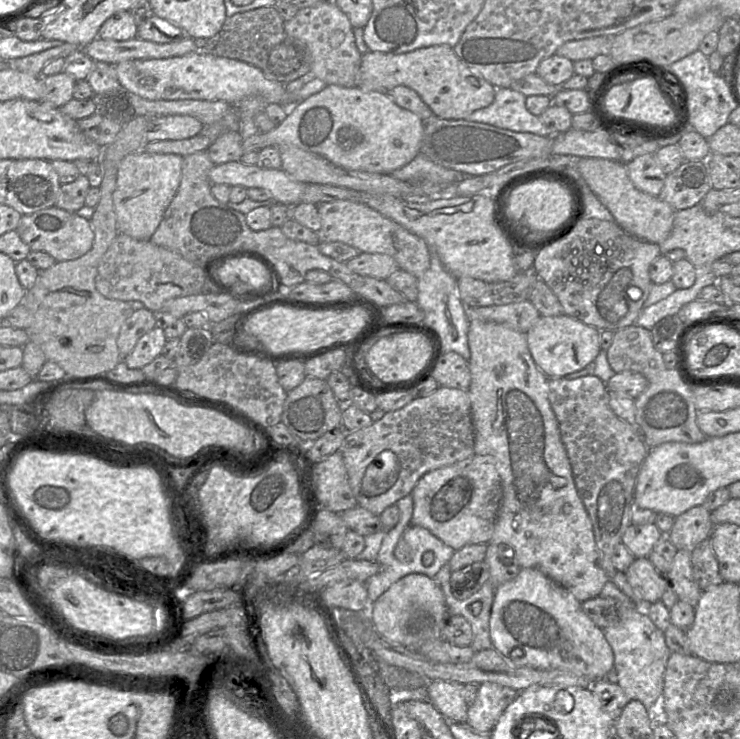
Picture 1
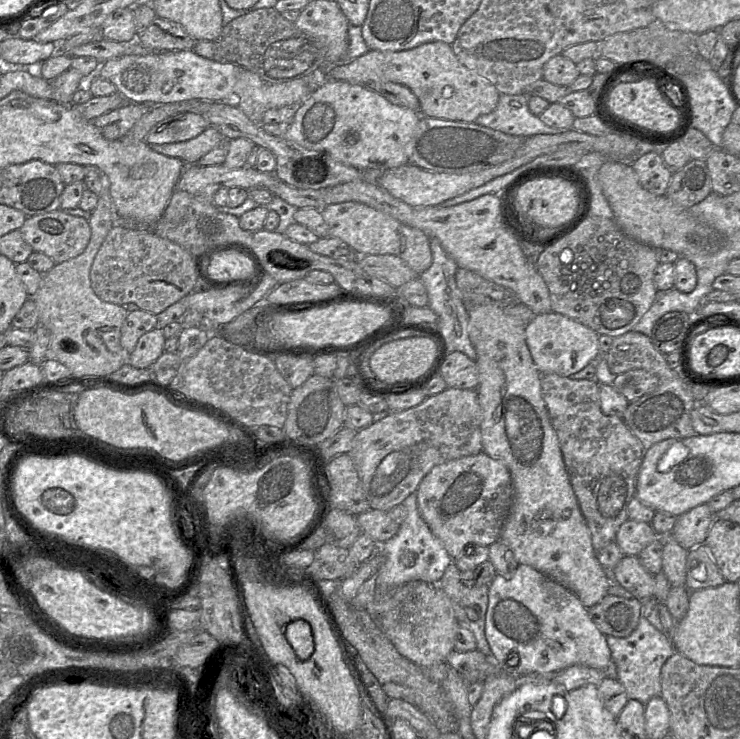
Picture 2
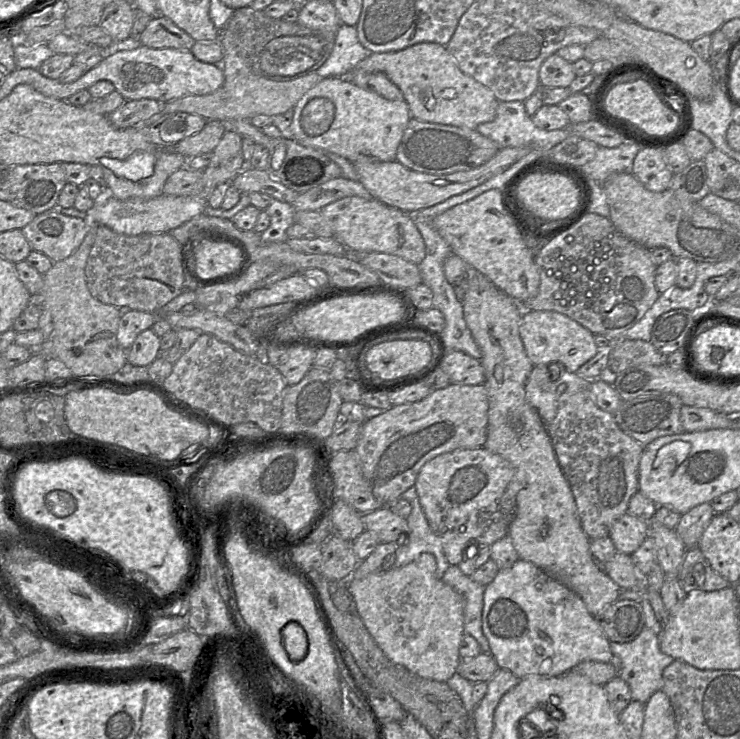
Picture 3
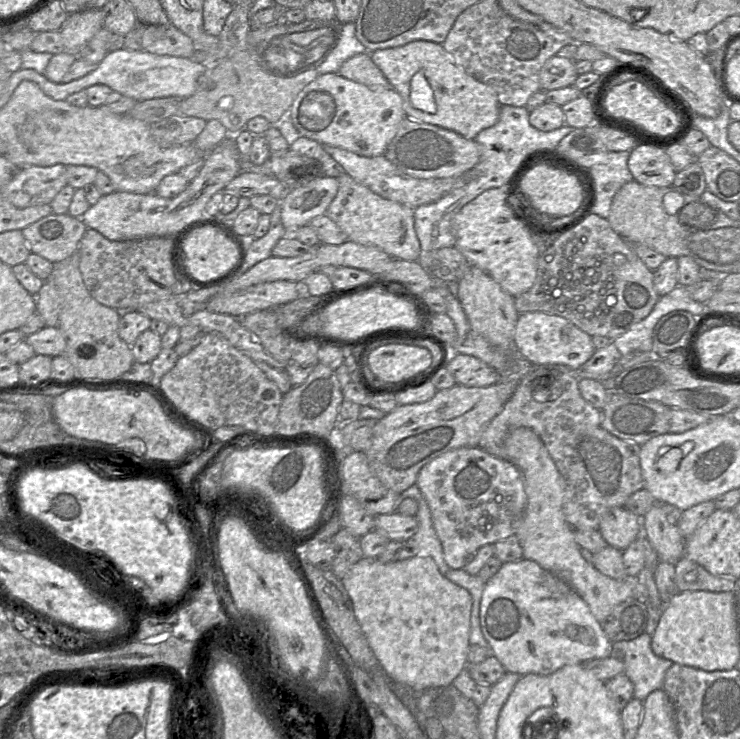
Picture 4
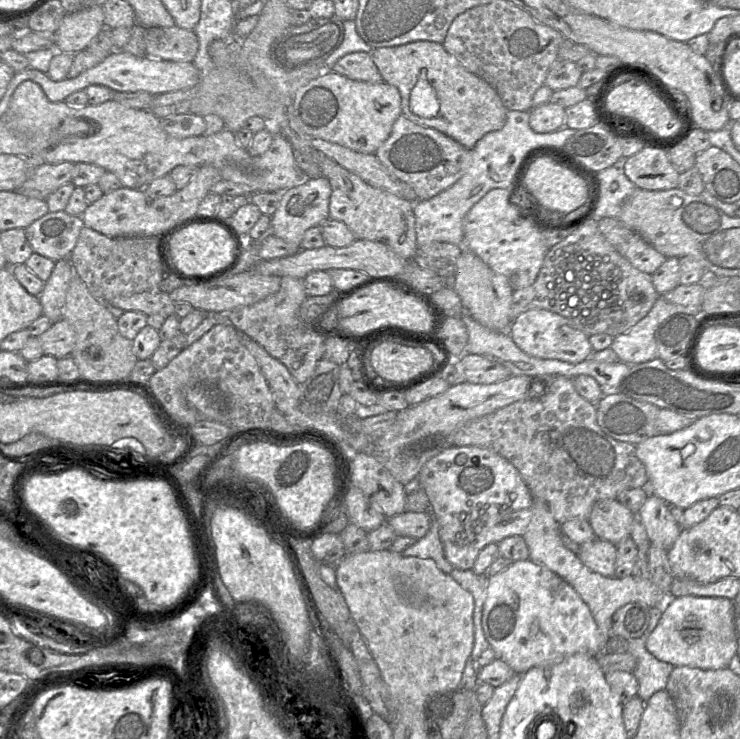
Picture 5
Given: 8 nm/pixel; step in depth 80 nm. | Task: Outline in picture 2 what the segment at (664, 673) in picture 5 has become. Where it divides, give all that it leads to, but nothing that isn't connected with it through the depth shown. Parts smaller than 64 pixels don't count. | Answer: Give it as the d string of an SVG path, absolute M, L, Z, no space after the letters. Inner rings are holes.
M641 616L636 629L627 637L618 638L606 636L607 644L611 651L612 661L616 664L617 679L625 687L628 699L635 699L646 705L648 701L661 695L660 671L664 662L676 651L671 640L661 631L657 630L650 622Z

